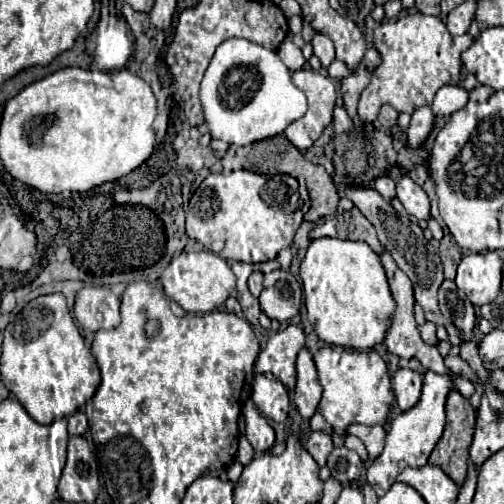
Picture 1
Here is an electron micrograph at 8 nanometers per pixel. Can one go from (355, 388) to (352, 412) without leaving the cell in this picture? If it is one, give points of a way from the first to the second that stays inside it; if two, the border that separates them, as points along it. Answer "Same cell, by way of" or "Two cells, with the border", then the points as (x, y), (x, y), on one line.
Same cell, by way of (351, 399)

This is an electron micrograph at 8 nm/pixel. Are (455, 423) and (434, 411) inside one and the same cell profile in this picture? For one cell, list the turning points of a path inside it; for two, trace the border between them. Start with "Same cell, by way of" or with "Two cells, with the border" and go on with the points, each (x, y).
Two cells, with the border (428, 463), (430, 454), (434, 451), (436, 444), (444, 433), (445, 405), (448, 394), (455, 389)

